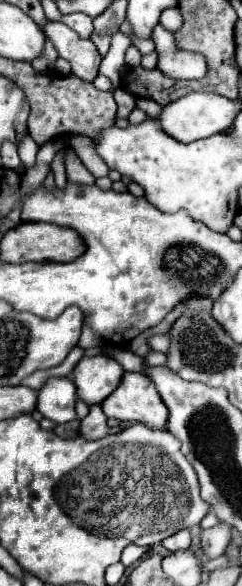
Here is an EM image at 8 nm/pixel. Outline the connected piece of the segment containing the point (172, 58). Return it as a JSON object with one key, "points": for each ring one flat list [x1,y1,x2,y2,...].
{"points":[[157,25,152,31,151,38,159,53,157,67,163,73,171,75,173,79,201,79,205,75,207,63,203,55,191,51,175,51,173,37,167,29]]}

